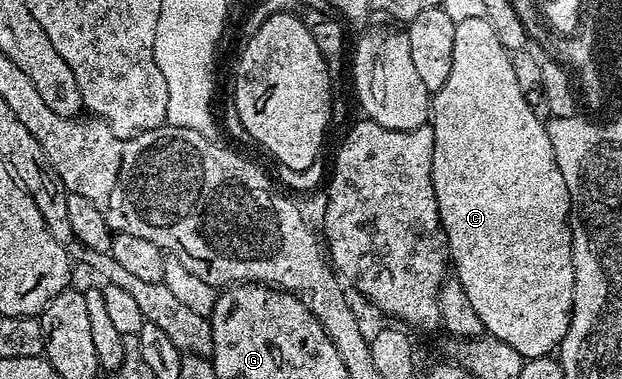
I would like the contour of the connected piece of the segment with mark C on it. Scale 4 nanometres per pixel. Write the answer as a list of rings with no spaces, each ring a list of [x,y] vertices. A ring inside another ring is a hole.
[[[467,18],[456,22],[450,78],[446,78],[446,86],[442,86],[431,97],[430,123],[434,130],[432,185],[438,202],[440,221],[448,239],[448,255],[454,265],[455,279],[462,282],[462,290],[466,290],[470,303],[474,305],[474,311],[477,312],[478,318],[482,318],[482,326],[487,335],[502,338],[502,342],[510,342],[510,346],[514,346],[514,350],[518,350],[518,354],[525,360],[555,353],[572,321],[576,273],[572,261],[572,225],[568,222],[572,207],[566,190],[566,178],[562,178],[562,170],[558,170],[545,121],[537,116],[536,110],[530,107],[526,98],[522,98],[522,90],[518,90],[518,78],[514,78],[512,56],[502,46],[502,42],[498,42],[498,34],[494,34],[494,26],[490,26],[487,18]]]

